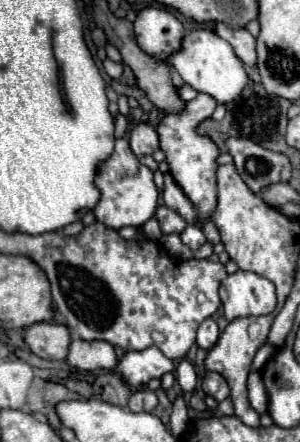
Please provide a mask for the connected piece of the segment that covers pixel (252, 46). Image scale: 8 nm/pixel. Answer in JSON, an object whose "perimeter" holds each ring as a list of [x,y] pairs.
{"perimeter":[[[222,23],[216,25],[216,35],[228,41],[234,49],[234,53],[252,69],[256,69],[258,55],[256,55],[256,37],[252,37],[246,29],[230,29]]]}

